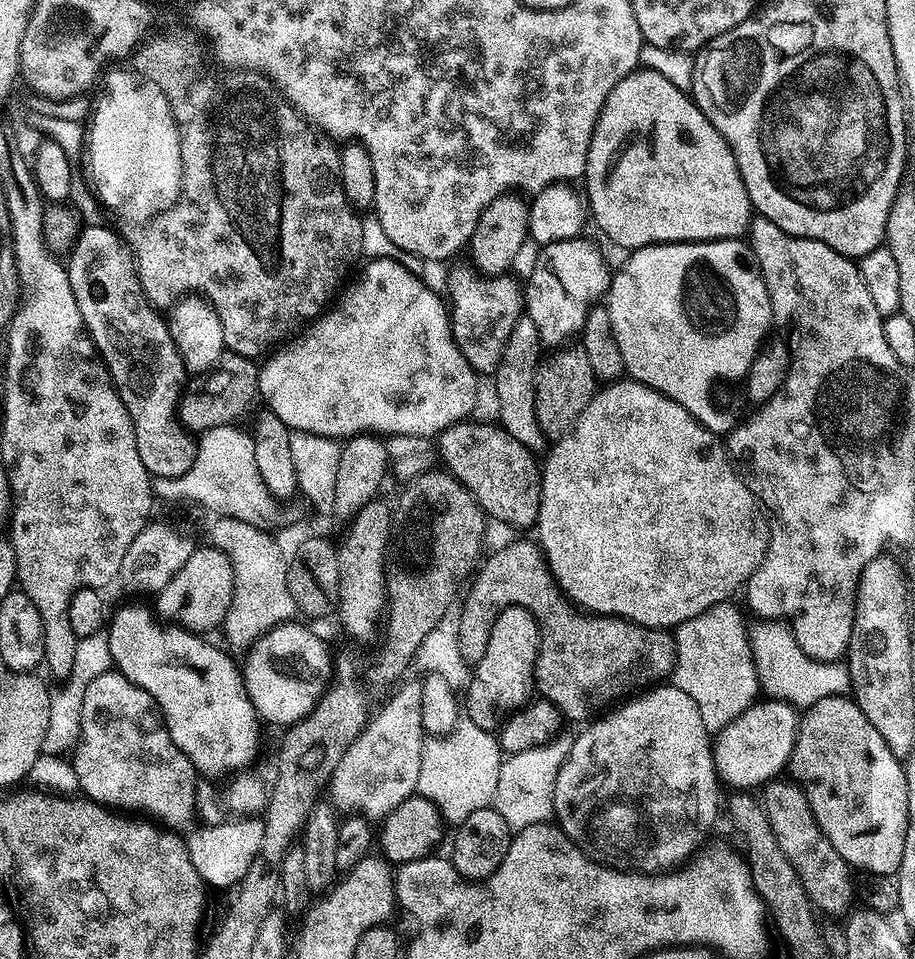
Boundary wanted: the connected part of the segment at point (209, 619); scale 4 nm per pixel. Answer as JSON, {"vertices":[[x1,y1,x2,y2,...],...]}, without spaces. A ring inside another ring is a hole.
{"vertices":[[198,546,190,554,186,566,160,589,155,607,160,607,165,617,189,632,208,634,211,628,219,629,223,625,233,594,234,570,228,555,211,546]]}

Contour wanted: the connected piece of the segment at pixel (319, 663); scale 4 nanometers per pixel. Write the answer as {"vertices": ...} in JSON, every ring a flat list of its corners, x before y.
{"vertices":[[289,622,273,628,249,649,248,662,244,662,244,685,248,691,248,697,256,708,256,715,261,721,269,720,272,724,297,724,301,718,310,712,320,700,330,678,330,656,328,660,328,648,307,628,304,624]]}

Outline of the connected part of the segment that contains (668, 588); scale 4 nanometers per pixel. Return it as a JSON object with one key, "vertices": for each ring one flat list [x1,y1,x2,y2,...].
{"vertices":[[617,378,605,383,596,391,594,398,590,398,586,410,582,410,582,414,574,422,571,430,561,440,555,441,547,452,548,457,542,460,540,478,542,494,534,532,540,535,538,537,540,551,544,553,544,558,548,561,548,568,556,579,556,585,576,605,577,609,585,613,597,616,618,616,622,620,640,624,643,628,675,630,680,624,702,614,716,603,735,597,735,592,739,588,741,591,747,585,754,570,763,562,764,556,768,553,769,517,762,511,762,505,756,499,756,495,744,485,744,481,740,479,740,473,730,463,721,437,699,424,687,410,678,406,678,402,666,398,653,388,647,388,645,384,640,384,631,378]]}

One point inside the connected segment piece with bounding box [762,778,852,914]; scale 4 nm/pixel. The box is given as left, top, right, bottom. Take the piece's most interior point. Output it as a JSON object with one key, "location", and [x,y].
{"location":[826,875]}

